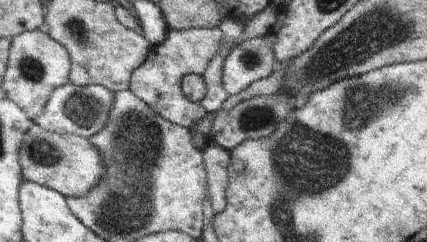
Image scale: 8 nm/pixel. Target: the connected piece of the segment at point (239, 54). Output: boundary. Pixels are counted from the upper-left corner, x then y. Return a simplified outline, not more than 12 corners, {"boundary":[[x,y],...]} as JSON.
{"boundary":[[267,34],[242,41],[226,55],[222,85],[238,95],[273,75]]}

